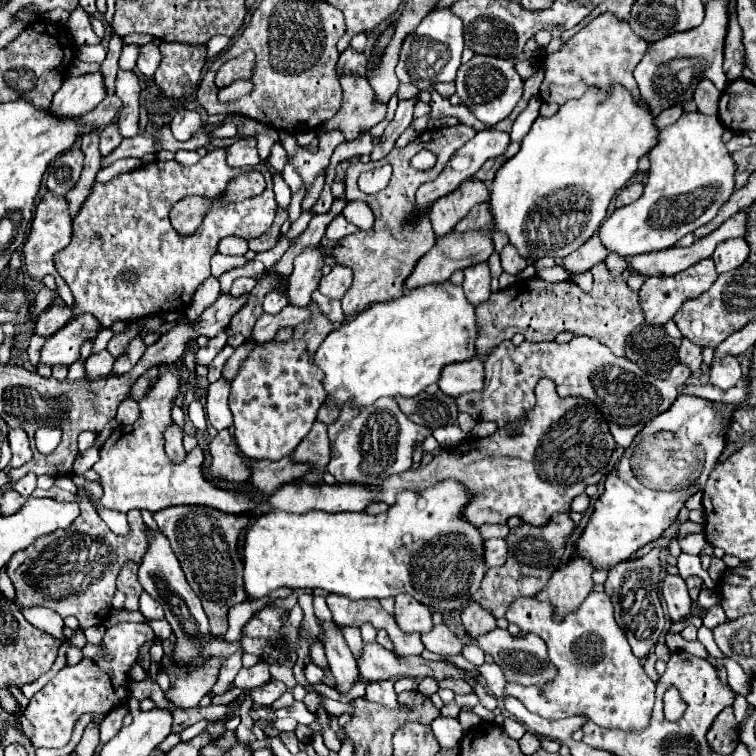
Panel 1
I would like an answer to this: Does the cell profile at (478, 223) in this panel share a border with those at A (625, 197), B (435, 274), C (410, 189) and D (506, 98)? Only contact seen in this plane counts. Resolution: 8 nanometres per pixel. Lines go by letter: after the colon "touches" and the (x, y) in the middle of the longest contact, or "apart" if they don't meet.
A: apart
B: touches (472, 230)
C: apart
D: apart

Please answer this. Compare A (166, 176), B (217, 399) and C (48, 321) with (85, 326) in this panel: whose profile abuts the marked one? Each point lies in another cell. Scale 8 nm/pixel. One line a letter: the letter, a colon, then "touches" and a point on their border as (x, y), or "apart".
A: touches (91, 315)
B: apart
C: touches (60, 327)

